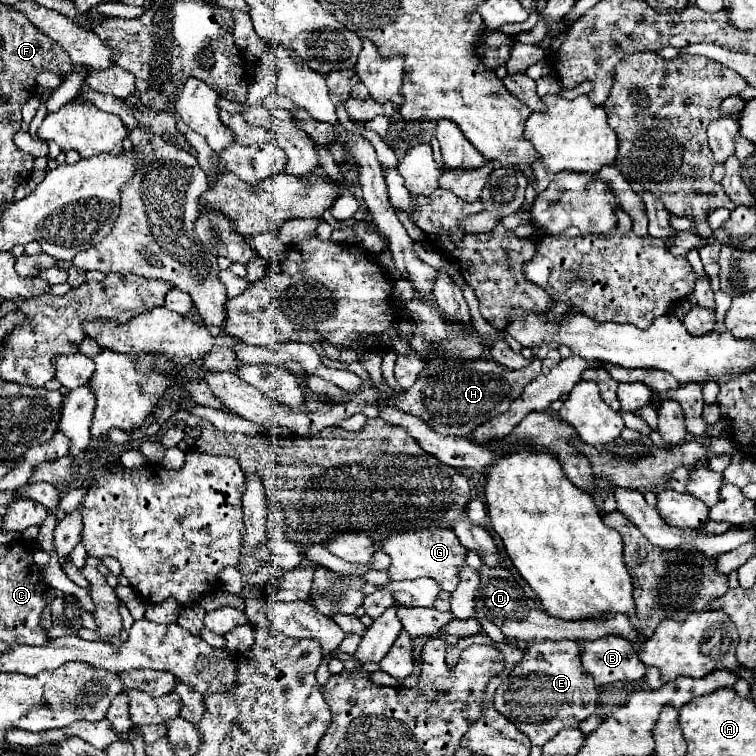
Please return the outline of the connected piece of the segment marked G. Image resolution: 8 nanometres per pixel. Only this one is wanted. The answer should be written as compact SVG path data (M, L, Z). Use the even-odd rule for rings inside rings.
M431 528L431 530L415 530L415 532L397 532L383 536L381 550L385 550L393 564L387 570L391 580L415 580L421 576L433 578L441 584L443 590L453 592L459 584L459 572L463 566L467 566L467 550L461 546L457 536L449 528Z

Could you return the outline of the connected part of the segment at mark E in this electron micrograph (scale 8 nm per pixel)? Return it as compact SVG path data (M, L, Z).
M573 640L561 642L529 642L525 656L507 674L509 678L495 690L495 708L511 720L535 746L543 746L563 728L579 728L579 722L595 712L597 690L593 676L581 664L581 644Z

